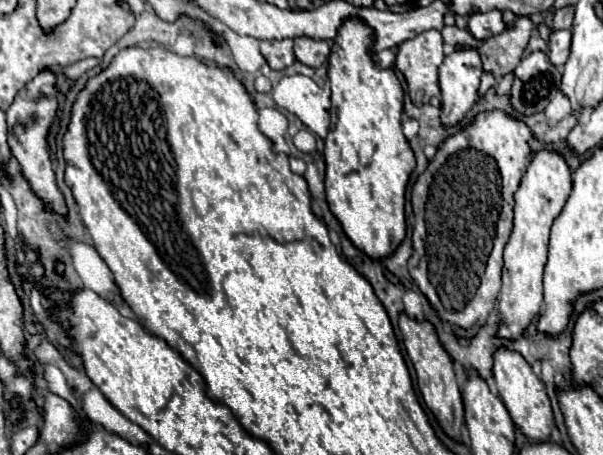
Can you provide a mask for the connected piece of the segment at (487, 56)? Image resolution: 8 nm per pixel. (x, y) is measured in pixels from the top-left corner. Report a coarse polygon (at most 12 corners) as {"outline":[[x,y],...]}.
{"outline":[[517,17],[477,49],[501,79],[521,61],[533,21]]}

